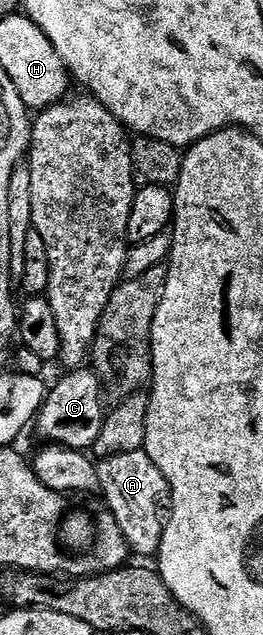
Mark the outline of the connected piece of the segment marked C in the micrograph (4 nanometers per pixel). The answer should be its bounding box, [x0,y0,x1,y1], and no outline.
[36,366,104,450]

